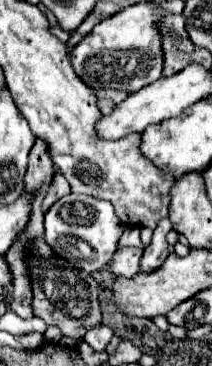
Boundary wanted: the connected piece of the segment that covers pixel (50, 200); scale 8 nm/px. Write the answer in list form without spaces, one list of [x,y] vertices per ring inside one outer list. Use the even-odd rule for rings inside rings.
[[[54,170],[54,176],[52,176],[52,184],[50,184],[50,190],[46,194],[46,200],[44,200],[44,208],[48,210],[48,206],[52,206],[56,200],[60,200],[62,196],[70,194],[70,186],[66,182],[66,178],[60,174],[60,170]]]

